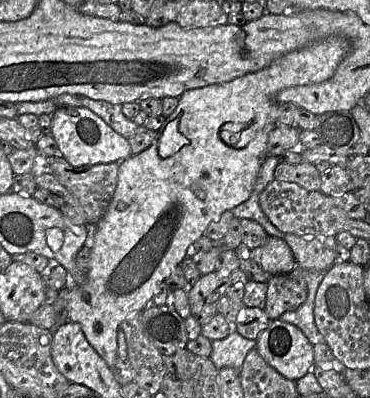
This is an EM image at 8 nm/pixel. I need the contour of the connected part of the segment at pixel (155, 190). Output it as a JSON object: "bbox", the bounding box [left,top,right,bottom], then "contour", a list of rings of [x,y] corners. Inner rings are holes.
{"bbox":[69,35,351,367],"contour":[[[333,35],[284,54],[272,61],[267,67],[257,72],[248,73],[229,82],[187,90],[179,97],[179,103],[176,109],[165,119],[165,122],[157,132],[157,136],[152,145],[138,155],[130,156],[120,162],[116,191],[103,217],[98,222],[95,235],[93,236],[93,247],[91,248],[85,282],[69,291],[69,321],[78,323],[81,326],[82,332],[89,344],[109,367],[112,367],[115,364],[118,357],[117,333],[120,324],[128,317],[128,315],[134,312],[143,311],[150,305],[151,299],[156,293],[159,283],[164,282],[172,271],[187,257],[187,250],[190,245],[204,235],[205,230],[210,223],[217,221],[225,211],[230,211],[249,199],[261,166],[268,157],[267,142],[269,134],[277,126],[278,103],[274,100],[274,96],[285,88],[321,83],[330,79],[350,50],[351,42],[349,39],[341,35]],[[228,122],[243,125],[248,125],[252,122],[252,127],[246,133],[239,133],[239,139],[234,146],[226,144],[220,138],[221,127]]]}

